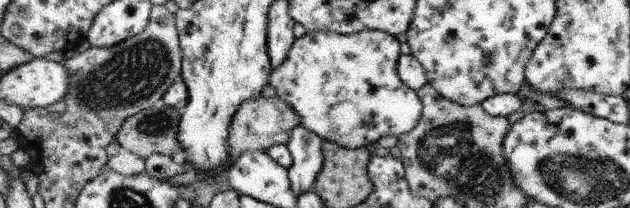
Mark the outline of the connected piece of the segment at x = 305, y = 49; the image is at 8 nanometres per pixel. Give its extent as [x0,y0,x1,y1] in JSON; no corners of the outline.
[269,30,422,149]

